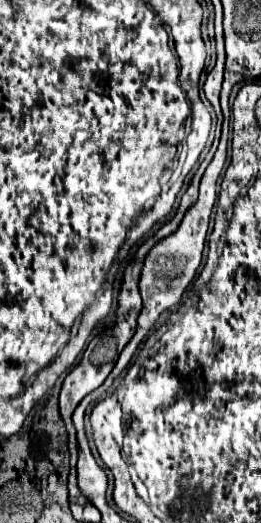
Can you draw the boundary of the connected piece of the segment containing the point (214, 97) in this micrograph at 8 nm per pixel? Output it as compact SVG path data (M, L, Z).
M217 23L217 29L215 29L215 43L217 43L217 63L215 67L211 69L211 73L207 75L205 79L205 85L203 85L203 91L205 91L205 97L211 101L211 105L215 109L219 109L219 91L221 91L221 83L223 83L223 67L225 67L225 49L223 49L223 31Z

